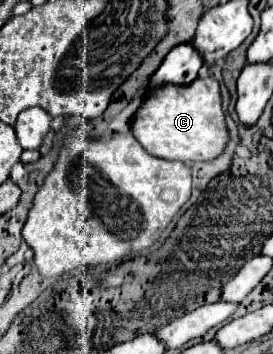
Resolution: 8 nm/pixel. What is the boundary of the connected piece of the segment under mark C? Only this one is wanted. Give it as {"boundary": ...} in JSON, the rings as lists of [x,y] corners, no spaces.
{"boundary":[[[198,77],[190,85],[164,85],[162,89],[156,89],[152,97],[142,101],[130,127],[138,143],[150,155],[188,165],[218,159],[230,141],[226,115],[222,111],[220,85],[212,77]]]}

